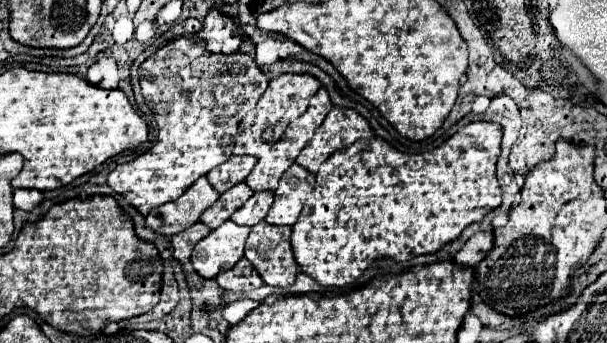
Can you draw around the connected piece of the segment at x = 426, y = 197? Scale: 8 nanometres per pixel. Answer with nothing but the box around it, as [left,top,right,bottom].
[291,121,503,287]

